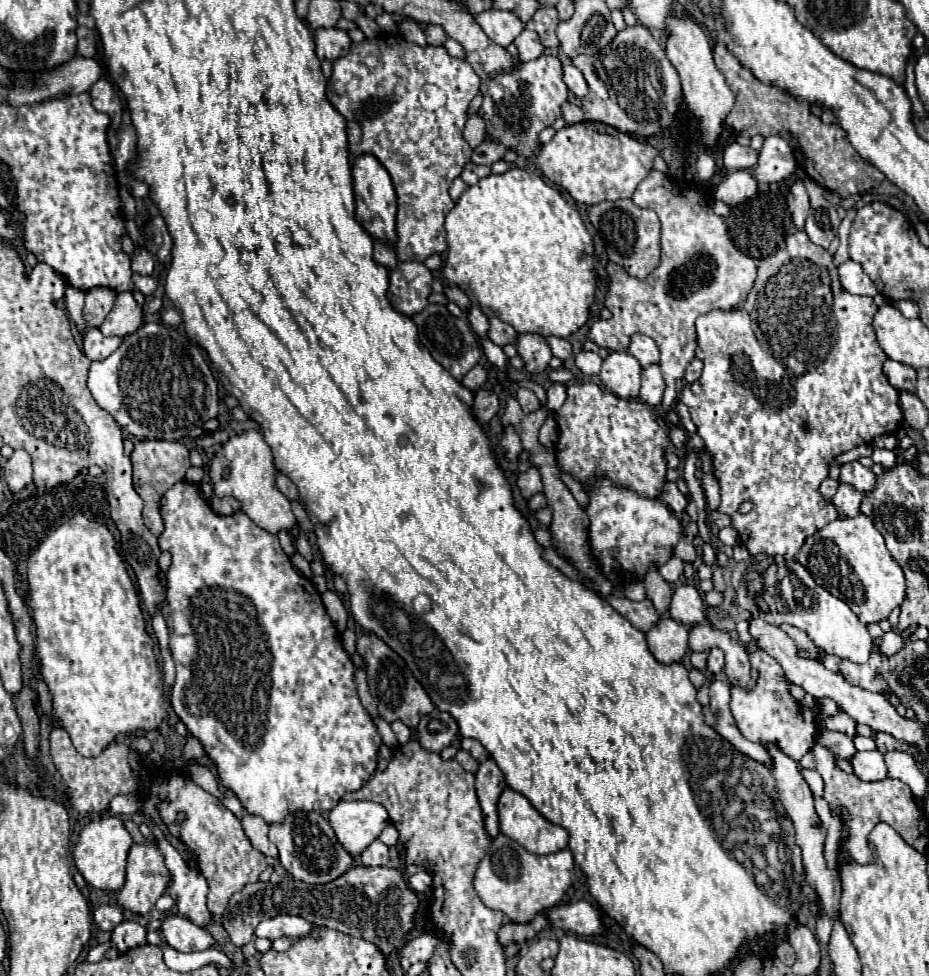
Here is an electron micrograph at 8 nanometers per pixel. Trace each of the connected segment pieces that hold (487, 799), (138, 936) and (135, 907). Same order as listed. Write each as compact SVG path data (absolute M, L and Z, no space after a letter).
M493 758L479 764L479 772L475 774L475 790L477 798L483 810L485 830L489 832L489 838L495 838L499 834L499 822L497 822L497 800L501 792L507 788L507 782L503 778L503 772L497 768Z
M125 920L113 930L111 942L119 948L119 952L127 952L129 948L145 944L145 928L139 922Z
M133 844L127 856L127 878L117 902L133 914L147 914L169 884L163 854L151 844Z

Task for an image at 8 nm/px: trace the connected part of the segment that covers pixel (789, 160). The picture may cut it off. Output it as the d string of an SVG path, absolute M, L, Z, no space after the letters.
M769 136L759 152L759 162L755 168L755 178L759 182L781 182L789 178L795 170L795 156L789 142L781 136Z

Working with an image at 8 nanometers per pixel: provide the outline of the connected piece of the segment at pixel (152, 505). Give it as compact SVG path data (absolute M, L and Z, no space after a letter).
M135 440L135 448L131 454L133 462L133 486L137 494L143 498L145 508L143 508L143 520L145 526L159 536L163 532L163 520L161 520L161 496L177 482L185 478L185 472L191 466L189 460L189 450L181 442L169 442L169 440Z

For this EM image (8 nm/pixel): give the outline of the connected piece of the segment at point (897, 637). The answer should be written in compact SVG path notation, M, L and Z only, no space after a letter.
M889 630L889 632L883 634L883 638L881 638L881 652L883 652L885 656L891 656L891 654L897 652L901 646L903 646L903 636L901 636L901 634L895 634L893 630Z

